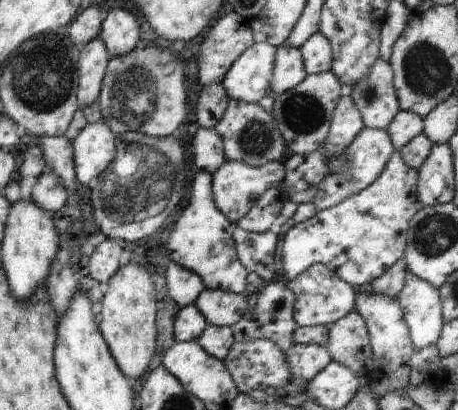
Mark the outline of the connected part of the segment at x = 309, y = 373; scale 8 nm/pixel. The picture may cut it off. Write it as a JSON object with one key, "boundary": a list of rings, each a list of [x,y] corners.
{"boundary":[[[293,344],[284,355],[291,373],[307,382],[321,373],[332,361],[328,349],[323,345]]]}

